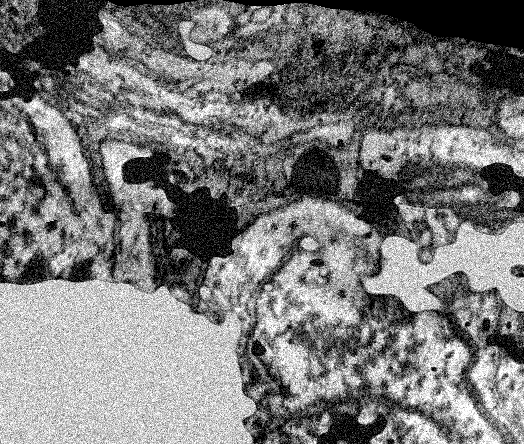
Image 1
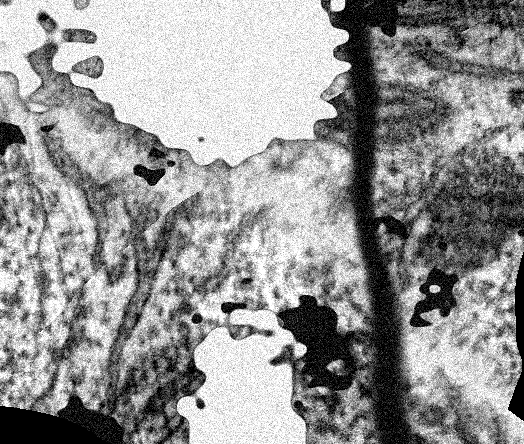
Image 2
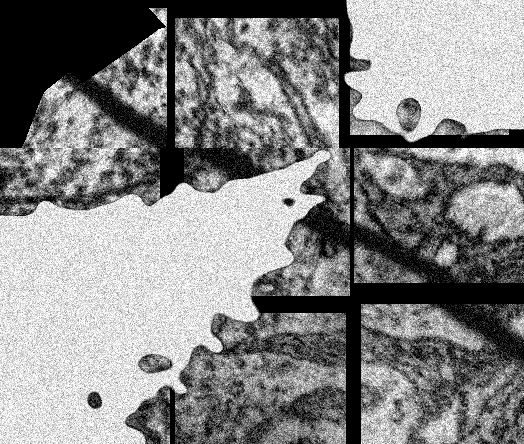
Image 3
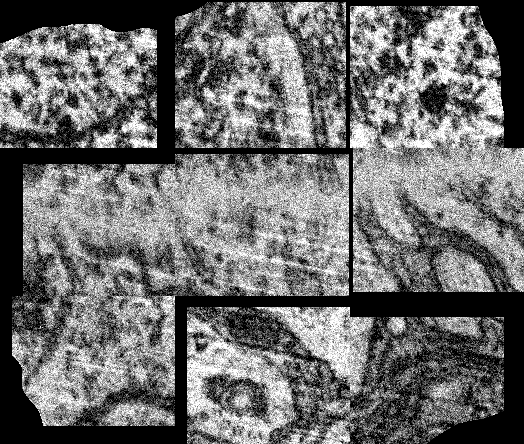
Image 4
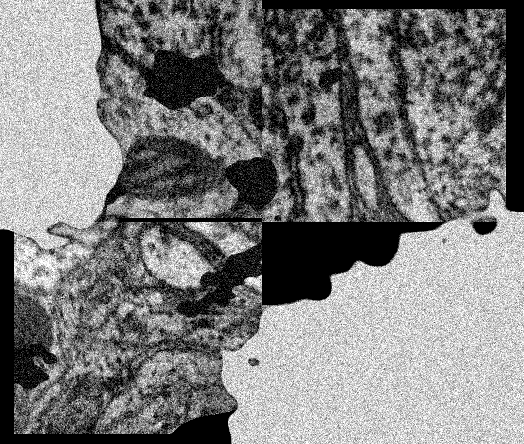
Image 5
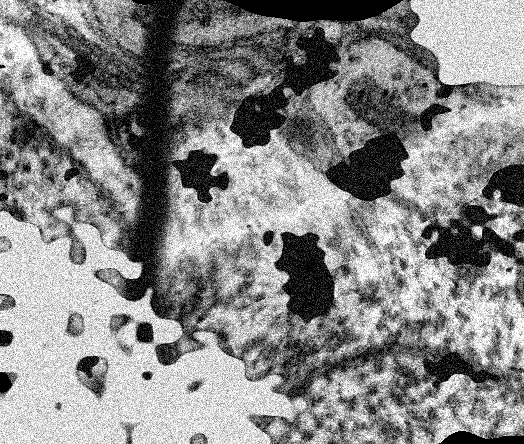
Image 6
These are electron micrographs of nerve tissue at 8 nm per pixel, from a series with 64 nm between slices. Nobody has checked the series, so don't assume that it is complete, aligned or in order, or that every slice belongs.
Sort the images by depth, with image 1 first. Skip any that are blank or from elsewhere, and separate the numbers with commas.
1, 5, 2, 6, 3, 4

